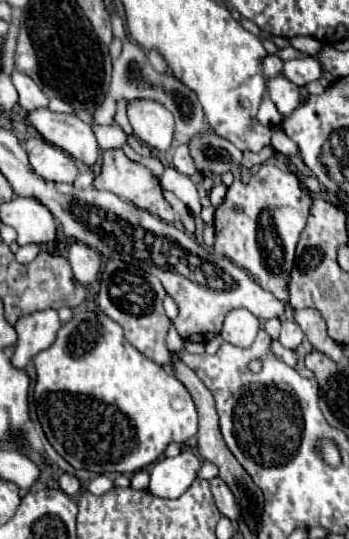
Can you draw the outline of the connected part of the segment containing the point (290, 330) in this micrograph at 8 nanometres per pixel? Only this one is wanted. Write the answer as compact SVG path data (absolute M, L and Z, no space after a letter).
M282 321L282 331L278 341L286 347L286 349L298 349L300 343L304 339L304 333L300 329L300 325L292 323L292 321Z

